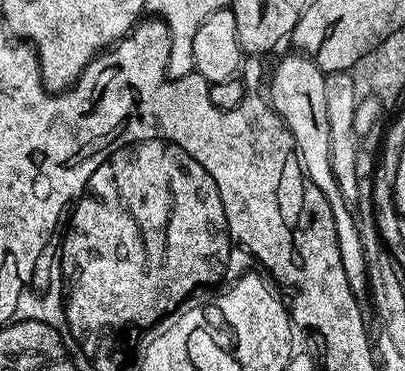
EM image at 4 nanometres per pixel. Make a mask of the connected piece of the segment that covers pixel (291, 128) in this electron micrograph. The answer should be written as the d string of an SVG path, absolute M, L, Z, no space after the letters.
M297 51L291 52L291 54L291 57L280 58L271 73L269 70L270 93L268 92L268 100L271 107L278 112L278 118L288 127L288 131L295 141L305 180L312 182L320 195L324 195L328 211L334 216L334 239L340 247L342 277L348 279L350 294L362 299L368 293L364 248L360 243L360 234L356 231L356 224L353 223L351 206L342 197L340 187L336 183L336 175L332 175L328 107L324 100L326 74L322 72L322 68L316 64L314 58L303 57Z

